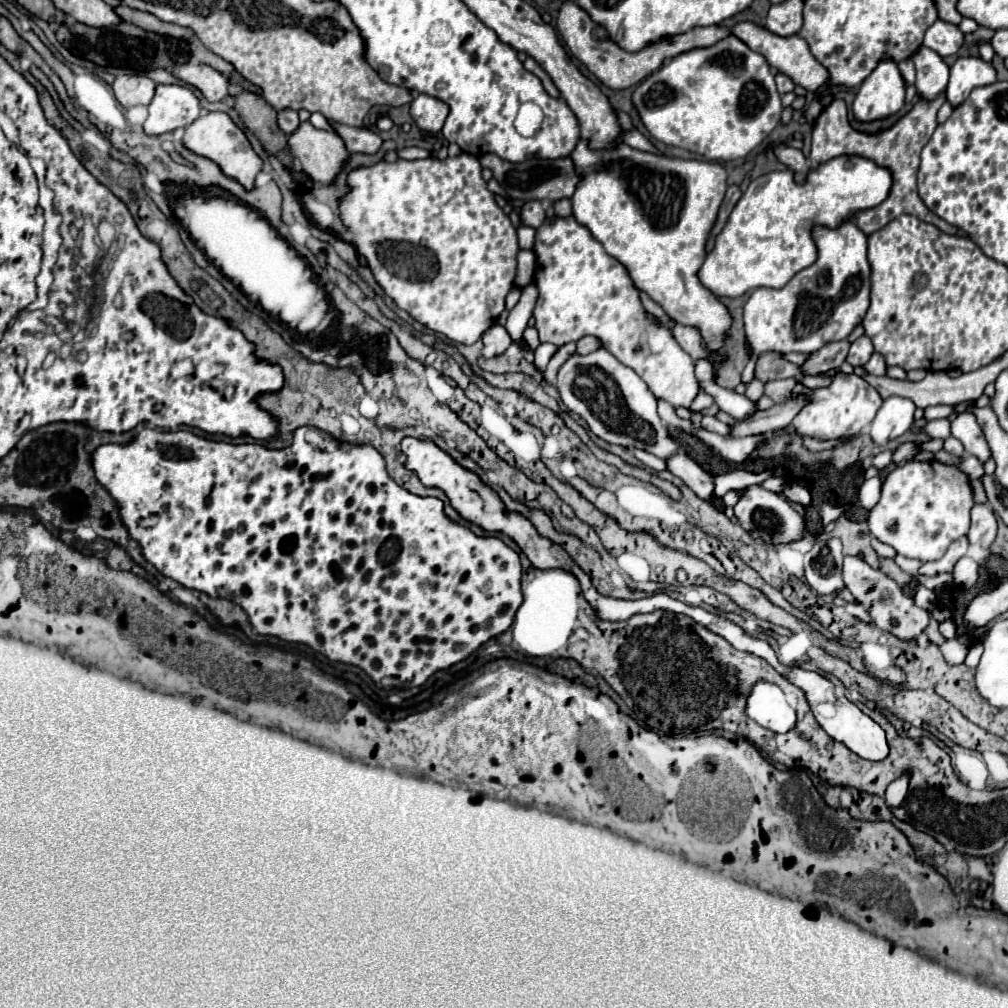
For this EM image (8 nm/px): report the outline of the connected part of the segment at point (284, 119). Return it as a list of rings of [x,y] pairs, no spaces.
[[[292,109],[280,111],[280,113],[278,113],[278,125],[280,125],[280,129],[282,129],[286,135],[294,133],[294,129],[298,129],[298,125],[300,125],[298,113],[292,111]]]

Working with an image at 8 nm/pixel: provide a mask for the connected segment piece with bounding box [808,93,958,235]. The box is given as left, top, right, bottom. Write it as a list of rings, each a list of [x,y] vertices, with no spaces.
[[[940,93],[936,99],[928,101],[928,99],[920,99],[902,119],[898,119],[890,129],[884,129],[880,133],[864,133],[864,131],[856,131],[850,127],[848,123],[848,109],[846,103],[842,99],[834,99],[828,107],[822,109],[822,113],[818,115],[818,119],[814,121],[814,131],[812,131],[812,151],[810,151],[810,167],[818,167],[820,163],[834,159],[838,155],[860,155],[866,159],[876,161],[882,167],[888,167],[892,171],[894,177],[894,185],[890,189],[890,195],[884,203],[880,203],[878,207],[872,207],[868,211],[860,211],[854,217],[854,223],[866,233],[874,233],[878,229],[882,229],[884,225],[888,225],[892,219],[908,213],[914,215],[926,223],[936,225],[940,231],[948,233],[948,235],[956,235],[958,229],[946,221],[942,221],[938,215],[934,215],[920,199],[918,189],[916,189],[916,173],[920,167],[920,153],[924,149],[924,145],[930,141],[934,129],[938,127],[936,121],[936,113],[942,107],[942,103],[946,101],[946,93]]]

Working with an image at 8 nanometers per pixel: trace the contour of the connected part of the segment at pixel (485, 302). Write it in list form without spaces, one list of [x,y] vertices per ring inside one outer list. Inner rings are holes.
[[[468,153],[448,157],[446,161],[382,161],[374,167],[352,171],[348,175],[352,191],[340,203],[340,217],[348,227],[344,239],[366,257],[386,295],[428,329],[464,345],[476,343],[482,333],[496,323],[516,279],[516,229],[508,215],[496,205],[494,193],[488,191],[480,171],[478,159]]]

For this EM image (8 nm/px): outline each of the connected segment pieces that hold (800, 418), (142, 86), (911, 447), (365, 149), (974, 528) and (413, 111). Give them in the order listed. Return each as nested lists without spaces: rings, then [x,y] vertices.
[[[836,375],[832,385],[826,389],[806,389],[804,385],[796,385],[794,395],[808,393],[810,403],[796,415],[792,425],[798,429],[798,433],[818,439],[844,439],[858,435],[868,429],[868,425],[874,421],[878,409],[882,407],[882,397],[874,387],[870,387],[862,377],[858,375]]]
[[[132,73],[116,77],[114,81],[114,95],[124,109],[134,105],[148,105],[154,97],[156,83],[145,73]]]
[[[908,441],[908,443],[902,443],[902,445],[898,445],[898,449],[894,451],[894,455],[892,455],[892,461],[898,465],[898,463],[902,463],[902,461],[912,461],[918,453],[922,453],[922,449],[920,449],[920,445],[918,443],[914,443],[914,441]]]
[[[332,123],[336,133],[344,139],[346,147],[350,153],[366,153],[366,155],[374,155],[380,151],[382,147],[382,139],[378,133],[368,131],[368,129],[356,129],[356,127],[348,127],[348,125],[340,125],[340,123]]]
[[[974,505],[972,509],[972,525],[968,531],[968,539],[972,545],[980,545],[990,549],[994,537],[998,533],[998,519],[986,505]]]
[[[418,95],[410,103],[410,115],[416,121],[416,125],[422,131],[428,131],[434,135],[442,131],[442,125],[448,113],[450,113],[450,107],[444,101],[438,101],[436,97],[430,97],[430,95]]]

